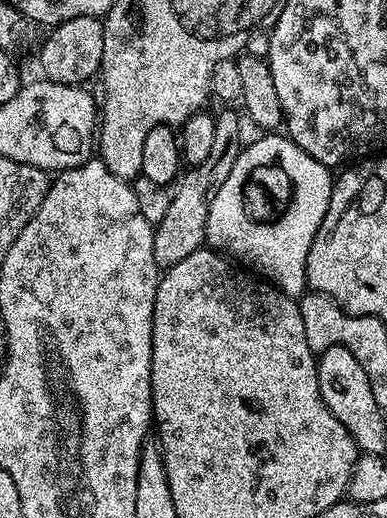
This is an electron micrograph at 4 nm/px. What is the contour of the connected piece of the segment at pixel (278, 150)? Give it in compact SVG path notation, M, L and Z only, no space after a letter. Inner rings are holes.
M259 137L263 138L256 142L248 141L244 145L237 156L237 164L233 164L233 172L229 172L229 177L225 179L225 184L221 184L217 196L213 196L207 217L205 242L216 251L226 252L232 259L240 258L241 261L248 262L252 271L260 270L255 272L278 286L284 294L298 299L308 289L307 257L313 236L329 208L333 174L328 167L313 160L313 156L309 156L290 137Z

